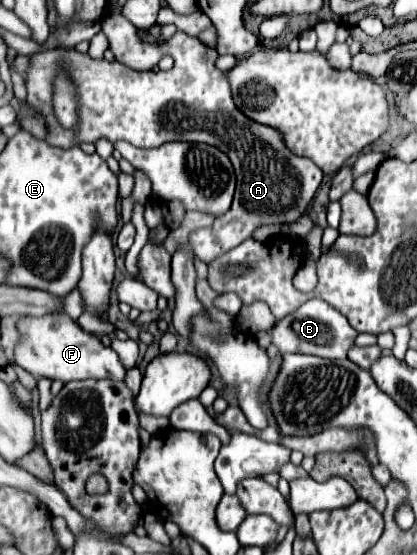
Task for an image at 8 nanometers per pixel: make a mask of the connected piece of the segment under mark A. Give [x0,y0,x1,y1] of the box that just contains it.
[25,31,323,263]

